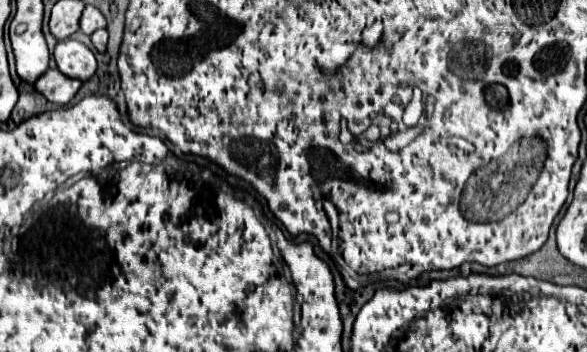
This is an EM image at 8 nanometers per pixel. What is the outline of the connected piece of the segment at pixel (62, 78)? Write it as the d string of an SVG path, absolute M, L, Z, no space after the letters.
M48 69L46 73L42 73L36 83L34 83L36 91L42 93L50 103L58 103L58 105L66 105L82 87L80 79L70 79L66 75L62 75L58 69Z

